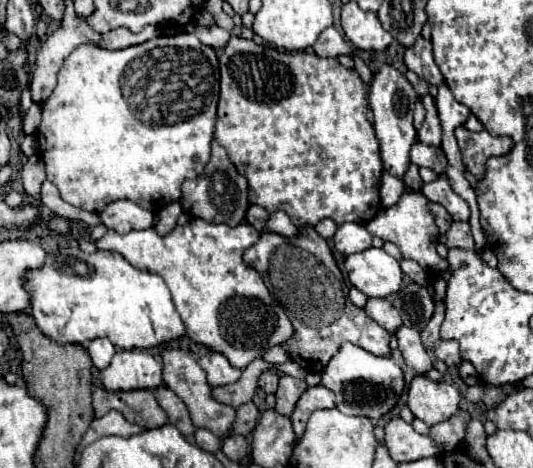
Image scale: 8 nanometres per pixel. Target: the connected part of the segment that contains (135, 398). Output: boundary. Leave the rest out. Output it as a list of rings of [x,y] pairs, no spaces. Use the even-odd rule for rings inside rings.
[[[95,388],[93,410],[97,418],[105,416],[109,410],[119,410],[129,422],[141,424],[145,428],[161,428],[169,422],[165,410],[157,404],[151,390],[107,392],[105,388]]]

